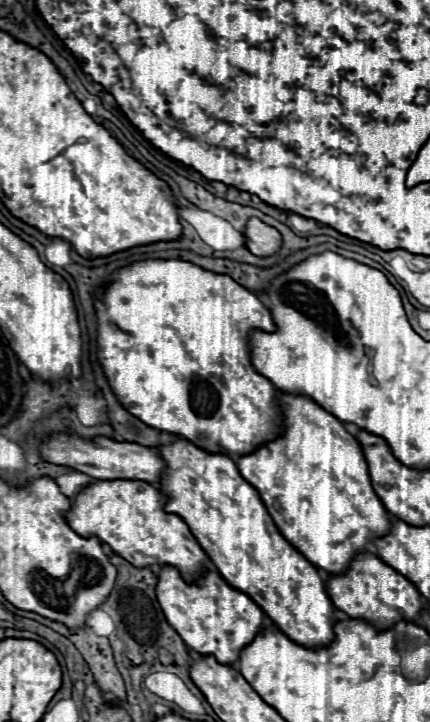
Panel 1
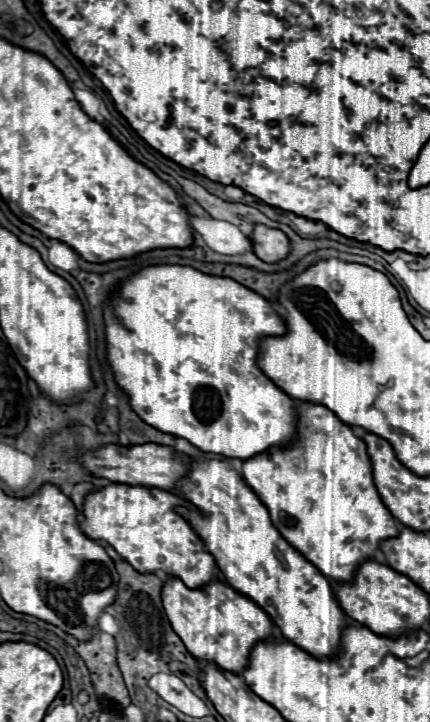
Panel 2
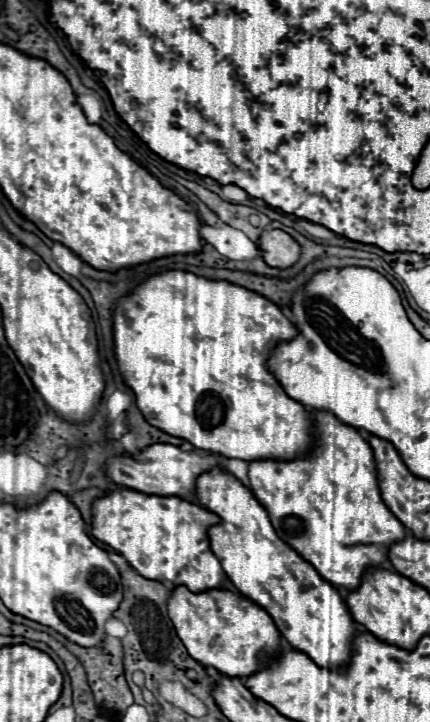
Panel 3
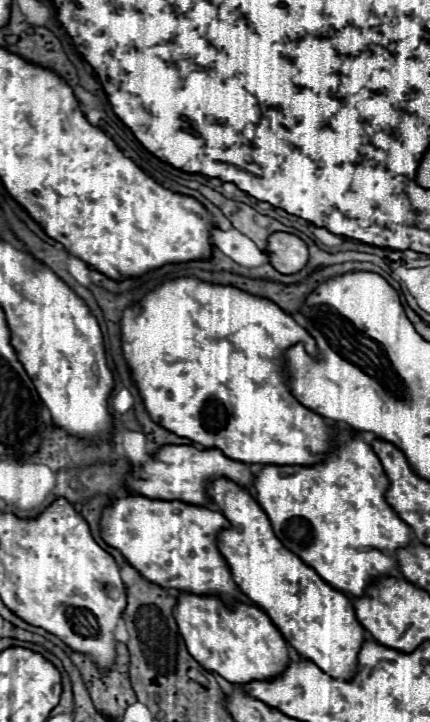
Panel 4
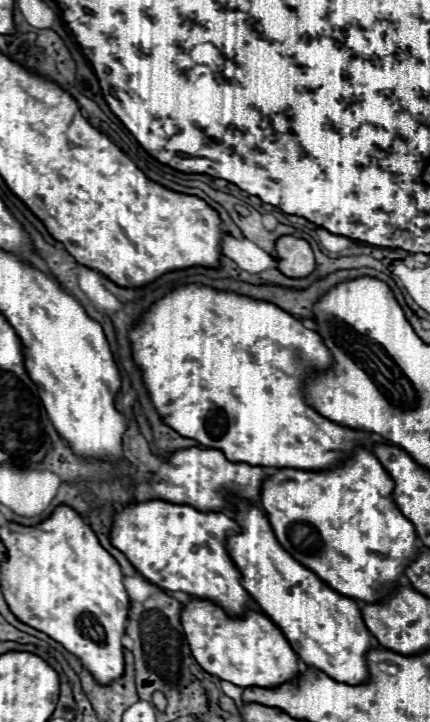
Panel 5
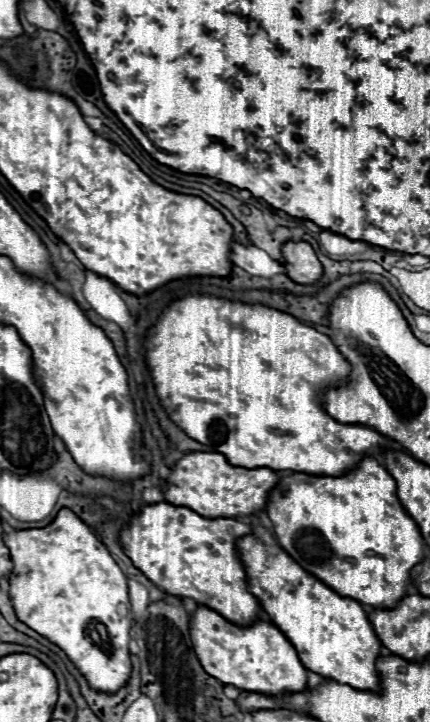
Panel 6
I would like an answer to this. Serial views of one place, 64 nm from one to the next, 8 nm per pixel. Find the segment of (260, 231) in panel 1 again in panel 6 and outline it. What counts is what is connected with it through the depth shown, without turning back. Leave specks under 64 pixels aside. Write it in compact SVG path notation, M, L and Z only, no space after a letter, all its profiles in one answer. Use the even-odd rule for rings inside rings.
M286 242L282 246L282 254L284 254L284 266L288 270L288 276L294 282L310 286L322 278L324 268L308 242Z

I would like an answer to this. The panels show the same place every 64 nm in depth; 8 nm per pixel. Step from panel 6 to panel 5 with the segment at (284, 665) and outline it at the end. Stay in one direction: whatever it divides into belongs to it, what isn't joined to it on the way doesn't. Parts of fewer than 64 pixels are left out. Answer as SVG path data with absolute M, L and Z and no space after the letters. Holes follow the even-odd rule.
M194 598L182 608L182 626L198 664L220 680L232 682L240 688L278 688L300 676L296 652L278 626L264 614L252 610L242 618L230 618L220 606Z

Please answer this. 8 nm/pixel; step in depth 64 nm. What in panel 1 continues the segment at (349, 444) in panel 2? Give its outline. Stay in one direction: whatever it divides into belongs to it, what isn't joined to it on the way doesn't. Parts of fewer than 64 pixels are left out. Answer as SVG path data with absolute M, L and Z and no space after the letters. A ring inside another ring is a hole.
M282 392L280 406L284 410L282 436L260 446L248 456L240 456L238 470L258 490L282 536L300 554L304 554L308 562L328 574L344 574L350 568L354 556L362 554L368 544L374 542L374 538L390 534L392 520L388 520L386 508L370 484L368 464L362 446L352 434L346 432L344 424L306 396Z

